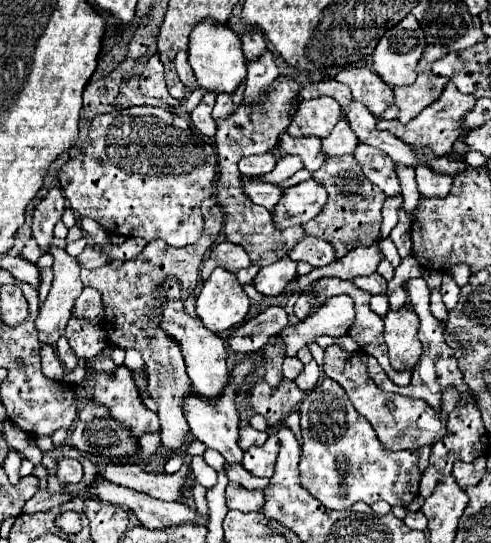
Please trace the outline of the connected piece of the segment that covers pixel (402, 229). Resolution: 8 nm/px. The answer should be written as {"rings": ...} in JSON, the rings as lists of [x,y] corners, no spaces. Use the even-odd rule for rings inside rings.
{"rings":[[[404,206],[400,208],[400,216],[398,216],[398,224],[394,226],[394,230],[390,232],[390,240],[396,244],[400,256],[408,256],[412,250],[412,242],[410,242],[410,224],[412,224],[412,216],[404,210]]]}

